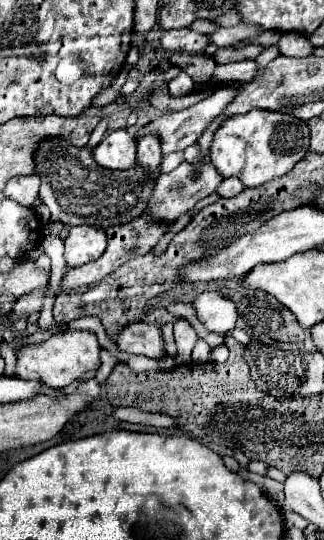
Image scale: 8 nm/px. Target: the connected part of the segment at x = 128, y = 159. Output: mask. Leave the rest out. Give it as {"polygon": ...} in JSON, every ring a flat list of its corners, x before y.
{"polygon":[[125,129,109,131,93,149,95,161,107,169,129,169,135,165,135,153,135,139]]}

